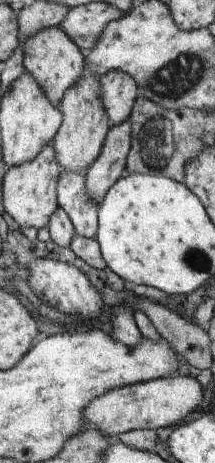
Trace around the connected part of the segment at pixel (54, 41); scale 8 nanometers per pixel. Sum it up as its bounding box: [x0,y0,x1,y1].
[23,27,85,106]

